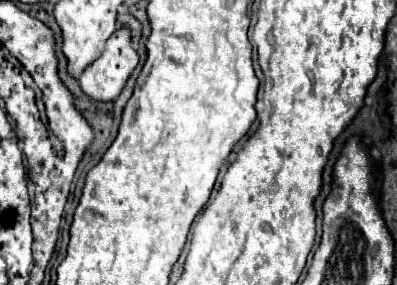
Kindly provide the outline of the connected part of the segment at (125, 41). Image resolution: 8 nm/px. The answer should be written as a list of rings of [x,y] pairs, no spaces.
[[[123,25],[109,37],[101,57],[83,69],[81,89],[95,101],[111,101],[123,91],[137,65],[139,53],[131,43],[131,29]]]

